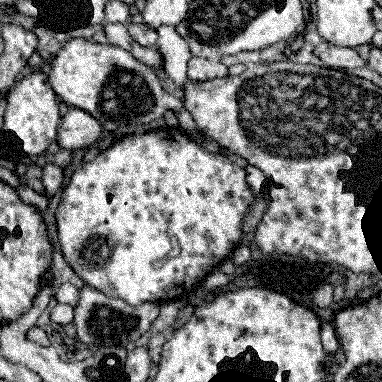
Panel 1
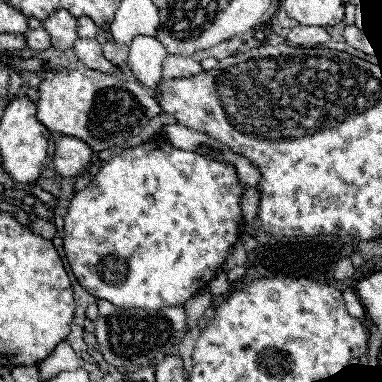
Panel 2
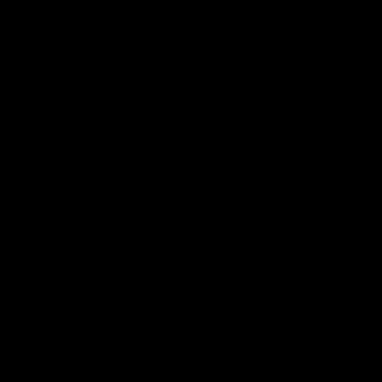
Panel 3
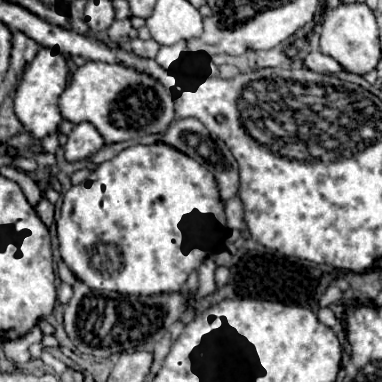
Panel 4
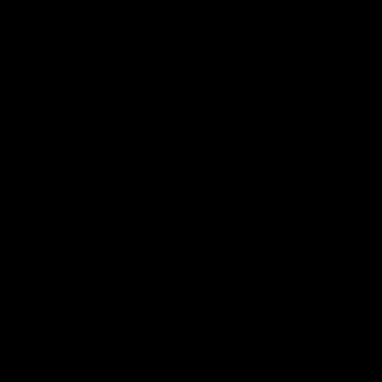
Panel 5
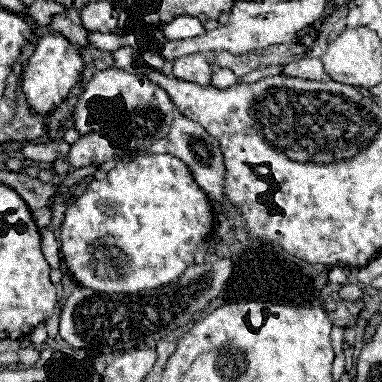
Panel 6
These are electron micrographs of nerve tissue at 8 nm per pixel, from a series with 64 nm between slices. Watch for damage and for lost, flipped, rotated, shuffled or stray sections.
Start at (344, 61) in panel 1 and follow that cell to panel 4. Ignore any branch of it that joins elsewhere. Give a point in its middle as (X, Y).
(315, 62)

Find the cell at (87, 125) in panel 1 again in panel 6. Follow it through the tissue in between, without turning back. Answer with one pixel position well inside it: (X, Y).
(93, 149)

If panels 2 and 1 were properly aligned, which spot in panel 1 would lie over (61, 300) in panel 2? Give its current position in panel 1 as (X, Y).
(43, 274)

